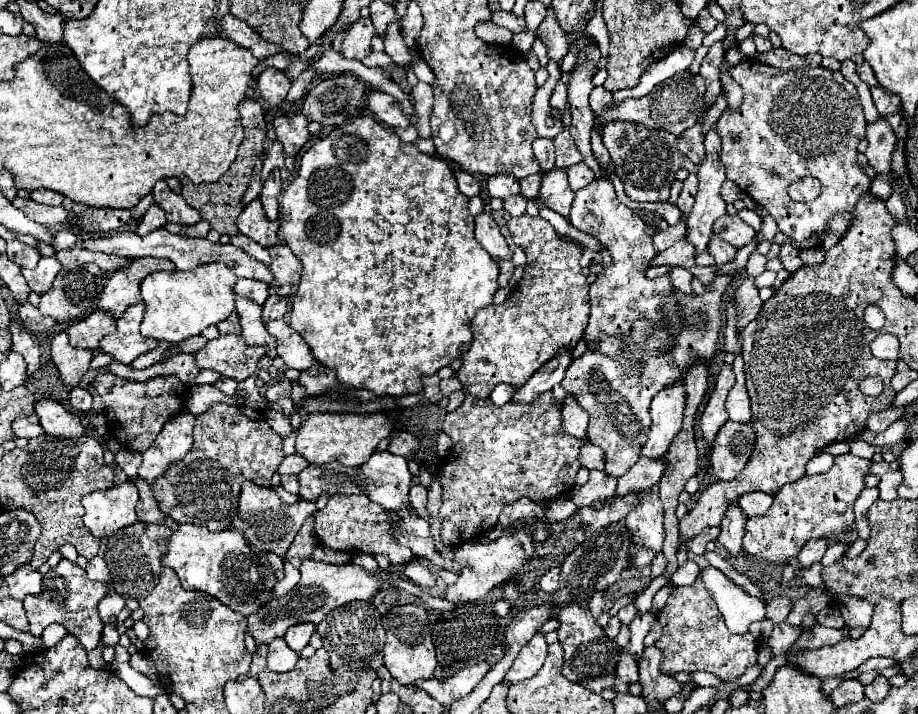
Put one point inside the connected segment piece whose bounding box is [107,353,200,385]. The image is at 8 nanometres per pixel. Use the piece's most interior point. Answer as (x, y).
(182, 365)

